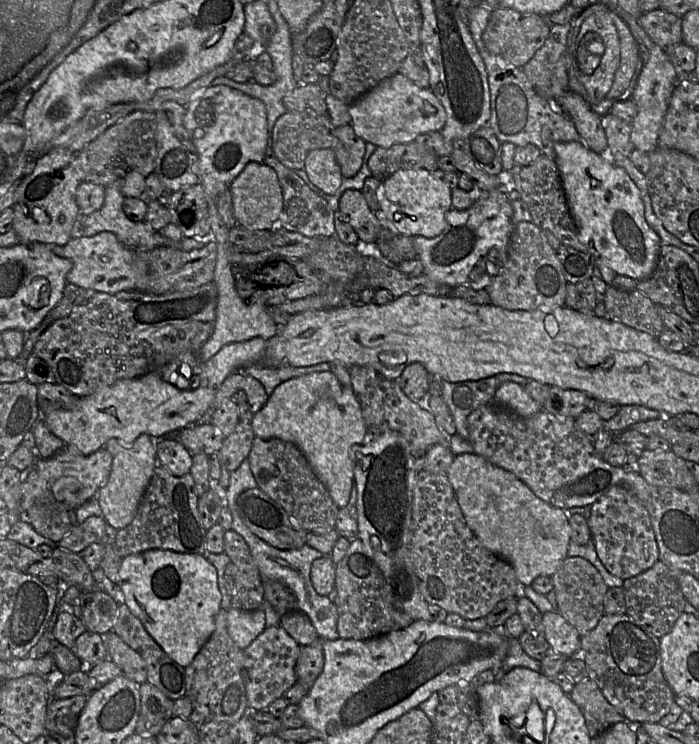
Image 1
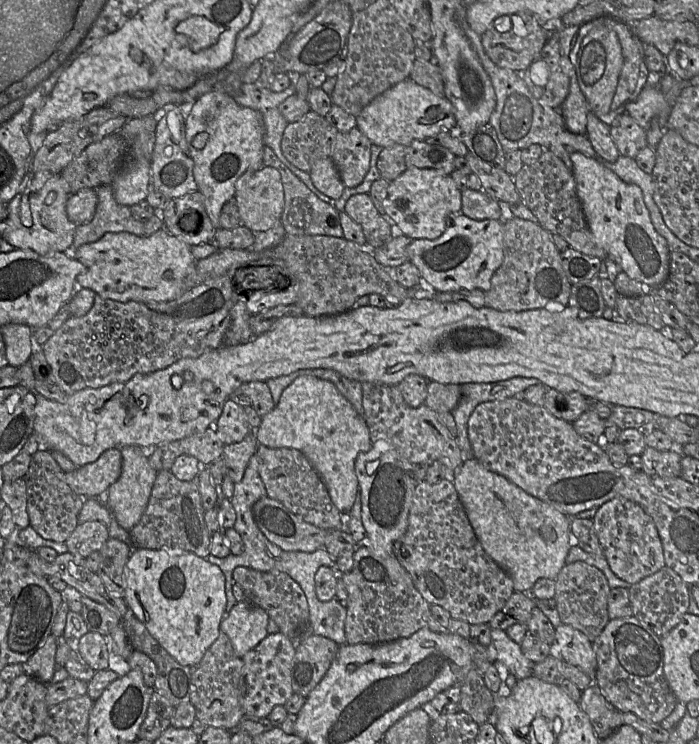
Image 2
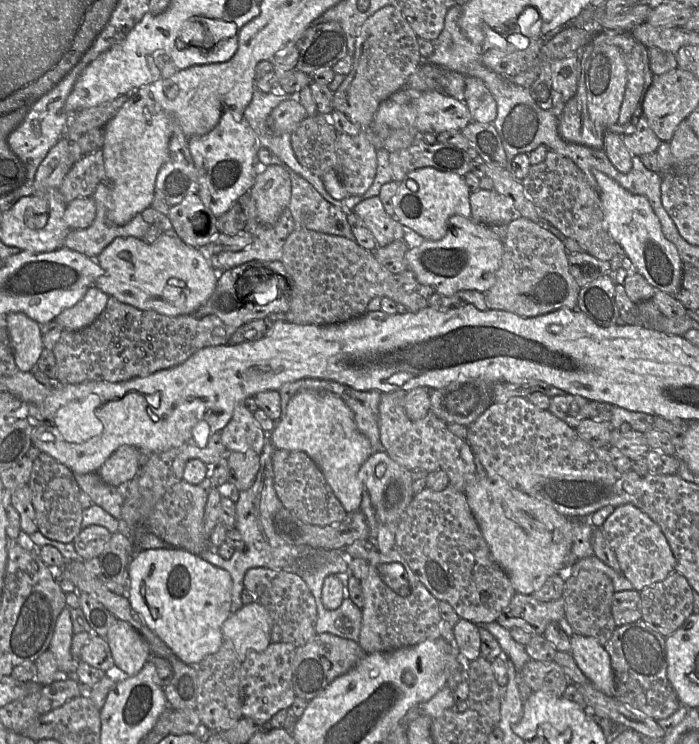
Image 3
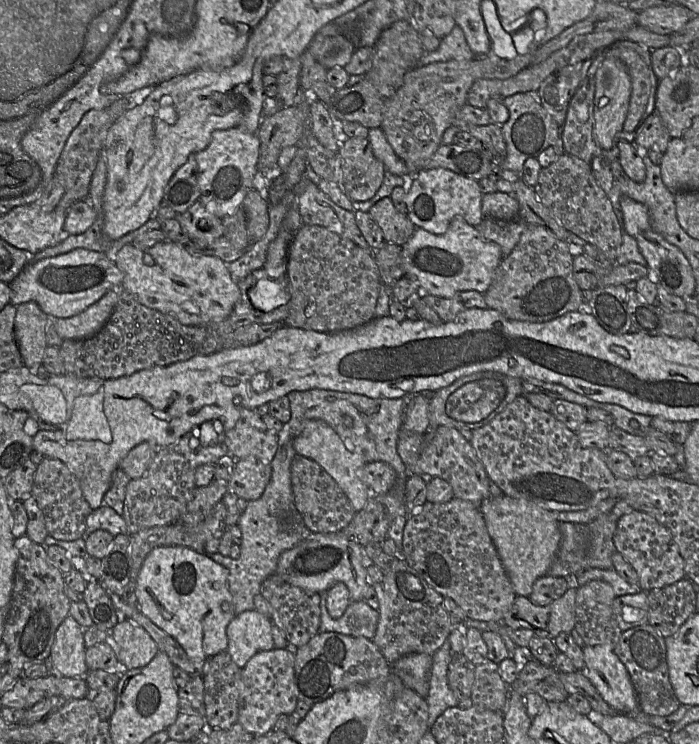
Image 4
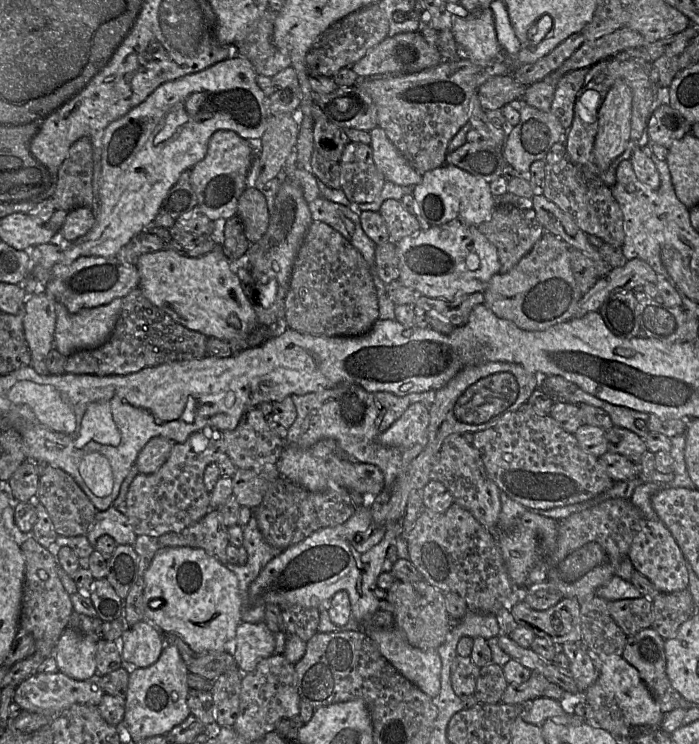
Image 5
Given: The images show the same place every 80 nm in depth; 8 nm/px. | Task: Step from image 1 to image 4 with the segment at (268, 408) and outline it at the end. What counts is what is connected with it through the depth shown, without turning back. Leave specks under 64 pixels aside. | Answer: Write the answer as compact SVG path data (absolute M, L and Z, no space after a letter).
M320 420L306 421L301 432L294 439L293 447L298 455L317 462L335 480L356 512L366 505L371 492L360 478L360 471L366 461L359 454L348 450L328 424Z

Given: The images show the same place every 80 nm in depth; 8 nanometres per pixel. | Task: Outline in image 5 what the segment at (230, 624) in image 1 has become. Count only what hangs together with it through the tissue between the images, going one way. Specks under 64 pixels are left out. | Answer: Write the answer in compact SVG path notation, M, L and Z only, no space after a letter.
M240 622L229 651L242 673L252 672L258 663L275 654L275 638L265 622Z

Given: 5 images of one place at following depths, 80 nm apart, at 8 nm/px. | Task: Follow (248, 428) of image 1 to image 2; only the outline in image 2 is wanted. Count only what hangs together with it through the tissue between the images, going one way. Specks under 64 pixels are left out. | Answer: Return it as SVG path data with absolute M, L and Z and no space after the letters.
M254 431L240 442L224 445L221 458L225 464L225 474L234 483L243 478L249 460L256 453L258 445Z

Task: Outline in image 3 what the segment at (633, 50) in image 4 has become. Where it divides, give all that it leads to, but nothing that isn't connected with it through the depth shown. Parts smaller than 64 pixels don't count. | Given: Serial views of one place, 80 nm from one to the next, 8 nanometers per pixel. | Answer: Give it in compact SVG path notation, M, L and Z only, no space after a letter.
M630 31L626 34L606 33L601 35L598 40L602 41L603 44L617 46L624 56L627 68L627 84L618 124L628 124L632 121L654 79L649 64L648 48L636 40Z

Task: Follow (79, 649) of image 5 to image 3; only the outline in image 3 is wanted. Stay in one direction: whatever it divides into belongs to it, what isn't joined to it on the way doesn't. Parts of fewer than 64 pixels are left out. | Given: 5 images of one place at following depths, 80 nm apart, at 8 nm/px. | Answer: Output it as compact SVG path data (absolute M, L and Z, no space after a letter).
M66 607L60 613L50 644L50 650L55 656L58 669L68 675L73 675L77 660L71 653L71 644L74 636L70 608Z

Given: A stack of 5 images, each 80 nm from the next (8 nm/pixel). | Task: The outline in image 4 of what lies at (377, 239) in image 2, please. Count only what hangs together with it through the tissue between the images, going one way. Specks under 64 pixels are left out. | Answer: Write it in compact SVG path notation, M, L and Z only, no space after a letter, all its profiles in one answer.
M389 197L377 201L368 213L381 228L387 243L402 246L416 230L407 215L399 212Z

